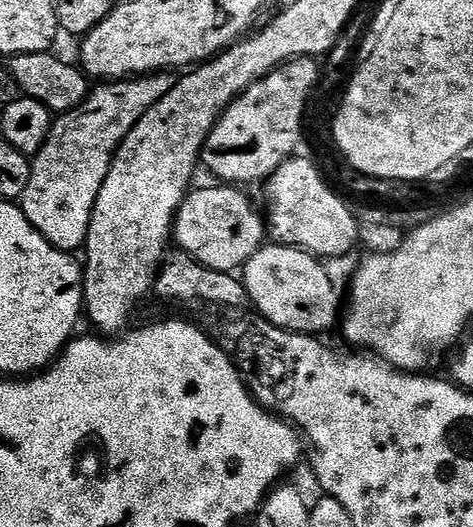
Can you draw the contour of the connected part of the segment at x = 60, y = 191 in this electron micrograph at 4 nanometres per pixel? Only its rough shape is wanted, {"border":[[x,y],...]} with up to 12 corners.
{"border":[[178,80],[94,86],[54,120],[19,204],[57,249],[84,246],[117,146]]}

